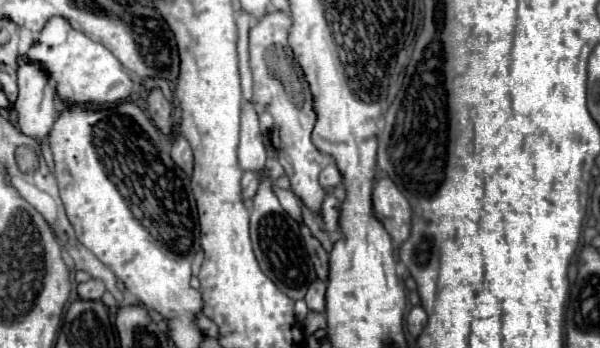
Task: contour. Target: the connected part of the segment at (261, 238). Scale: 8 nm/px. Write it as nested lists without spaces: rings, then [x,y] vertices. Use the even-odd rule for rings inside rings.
[[[263,178],[251,210],[251,244],[257,256],[261,270],[275,282],[275,286],[287,296],[299,300],[305,296],[309,284],[317,278],[307,248],[303,244],[303,236],[299,232],[299,224],[281,208],[277,196],[273,194],[271,178]]]

